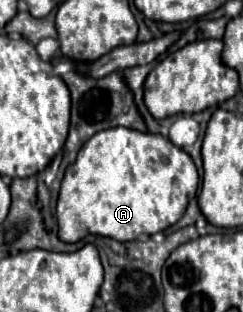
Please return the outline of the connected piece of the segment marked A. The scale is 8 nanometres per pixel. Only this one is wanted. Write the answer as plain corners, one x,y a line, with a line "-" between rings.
125,126
101,130
81,146
77,160
65,170
57,202
59,238
63,242
79,242
87,234
99,234
127,242
135,240
139,234
163,232
181,218
189,200
195,196
197,186
199,172
193,158
179,146
173,146
169,138

